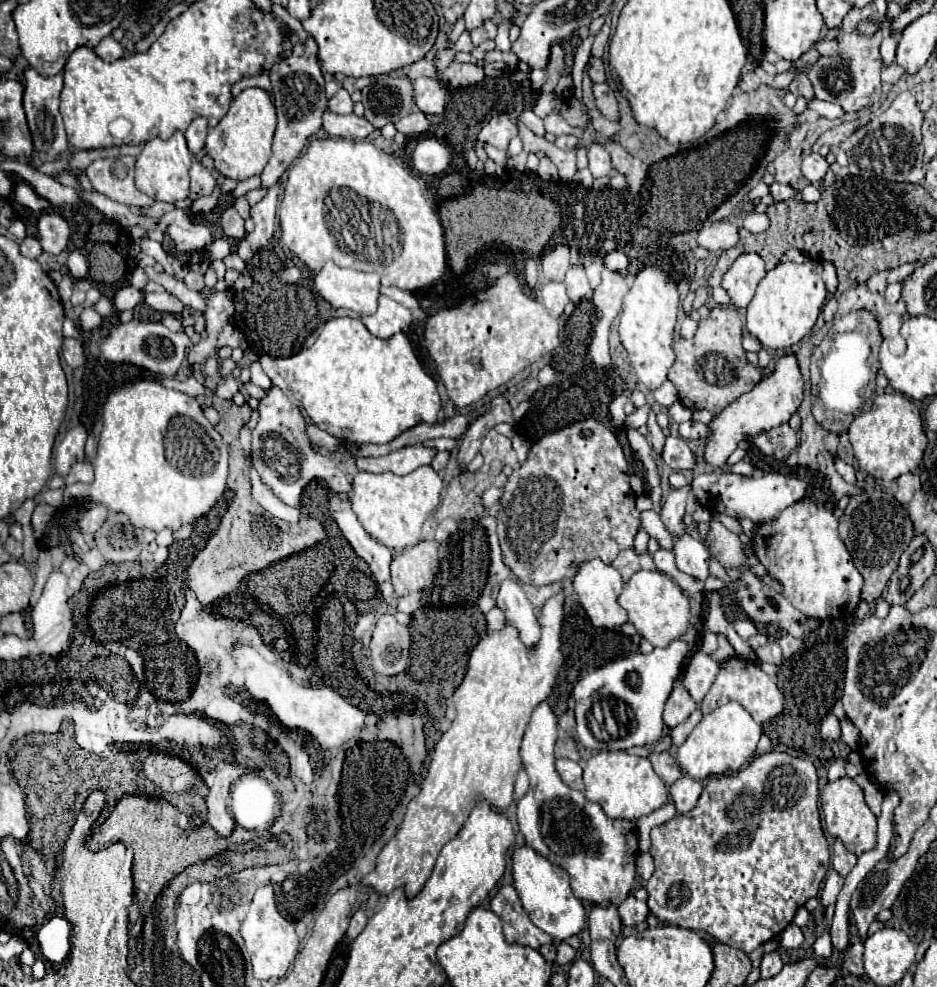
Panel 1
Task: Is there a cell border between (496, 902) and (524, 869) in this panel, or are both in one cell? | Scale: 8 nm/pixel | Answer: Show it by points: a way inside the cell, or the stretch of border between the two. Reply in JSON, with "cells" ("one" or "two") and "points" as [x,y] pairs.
{"cells":"two","points":[[513,885],[531,922],[551,936],[554,941]]}

